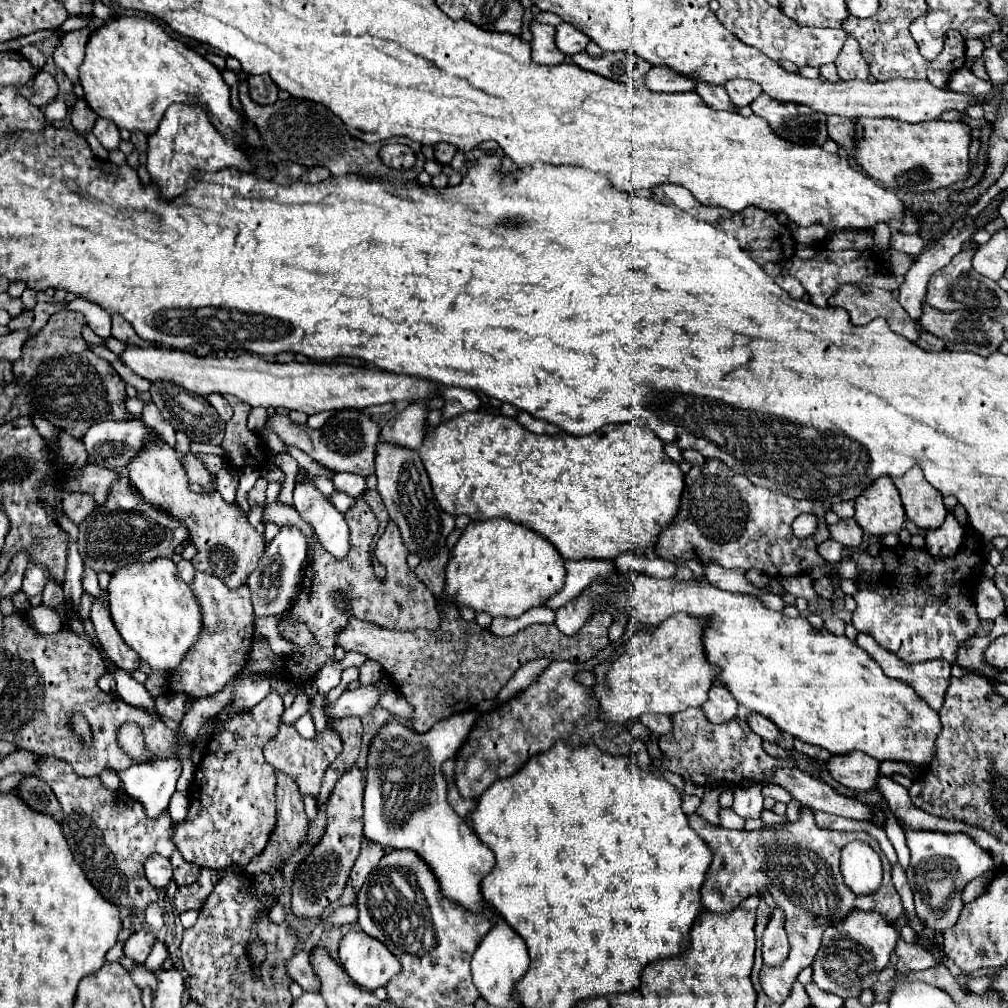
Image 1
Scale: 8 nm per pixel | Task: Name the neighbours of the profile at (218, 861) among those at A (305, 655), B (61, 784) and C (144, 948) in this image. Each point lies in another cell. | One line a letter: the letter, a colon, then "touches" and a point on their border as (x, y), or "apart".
A: touches (219, 712)
B: touches (170, 837)
C: apart

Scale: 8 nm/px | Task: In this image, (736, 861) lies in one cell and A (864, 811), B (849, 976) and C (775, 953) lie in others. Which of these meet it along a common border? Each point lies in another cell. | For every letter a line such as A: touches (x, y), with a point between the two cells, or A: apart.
A: touches (808, 807)
B: touches (842, 919)
C: touches (788, 940)

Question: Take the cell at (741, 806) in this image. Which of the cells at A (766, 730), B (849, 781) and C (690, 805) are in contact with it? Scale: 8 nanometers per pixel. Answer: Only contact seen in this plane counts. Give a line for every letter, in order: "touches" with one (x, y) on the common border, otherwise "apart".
A: apart
B: apart
C: apart

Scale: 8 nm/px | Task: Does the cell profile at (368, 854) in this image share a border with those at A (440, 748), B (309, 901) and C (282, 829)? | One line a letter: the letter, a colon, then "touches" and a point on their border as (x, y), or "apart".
A: touches (379, 843)
B: touches (356, 859)
C: apart

